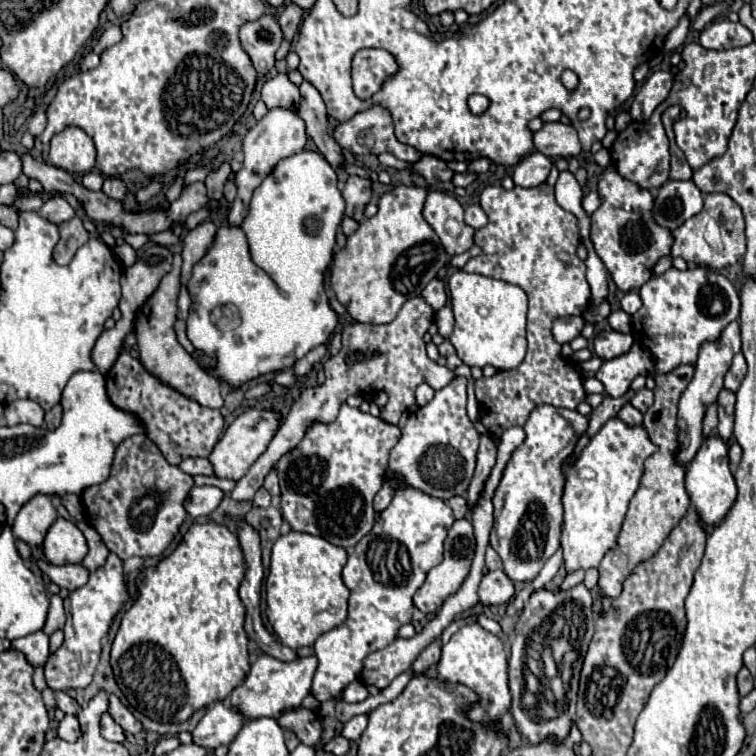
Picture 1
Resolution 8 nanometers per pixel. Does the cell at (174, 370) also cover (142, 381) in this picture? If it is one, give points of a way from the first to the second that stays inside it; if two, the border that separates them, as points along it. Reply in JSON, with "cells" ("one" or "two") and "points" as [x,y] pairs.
{"cells":"two","points":[[139,358],[149,373],[152,373],[165,385],[169,385],[169,387],[179,391],[185,397],[197,401],[197,403]]}

